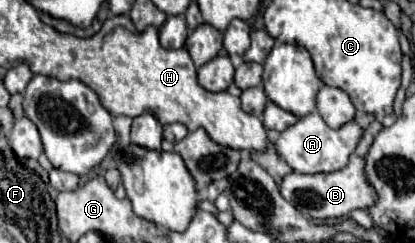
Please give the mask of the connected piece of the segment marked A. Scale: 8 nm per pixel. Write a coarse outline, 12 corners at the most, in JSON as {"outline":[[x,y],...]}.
{"outline":[[317,112],[275,140],[301,174],[347,166],[363,128],[333,130]]}

